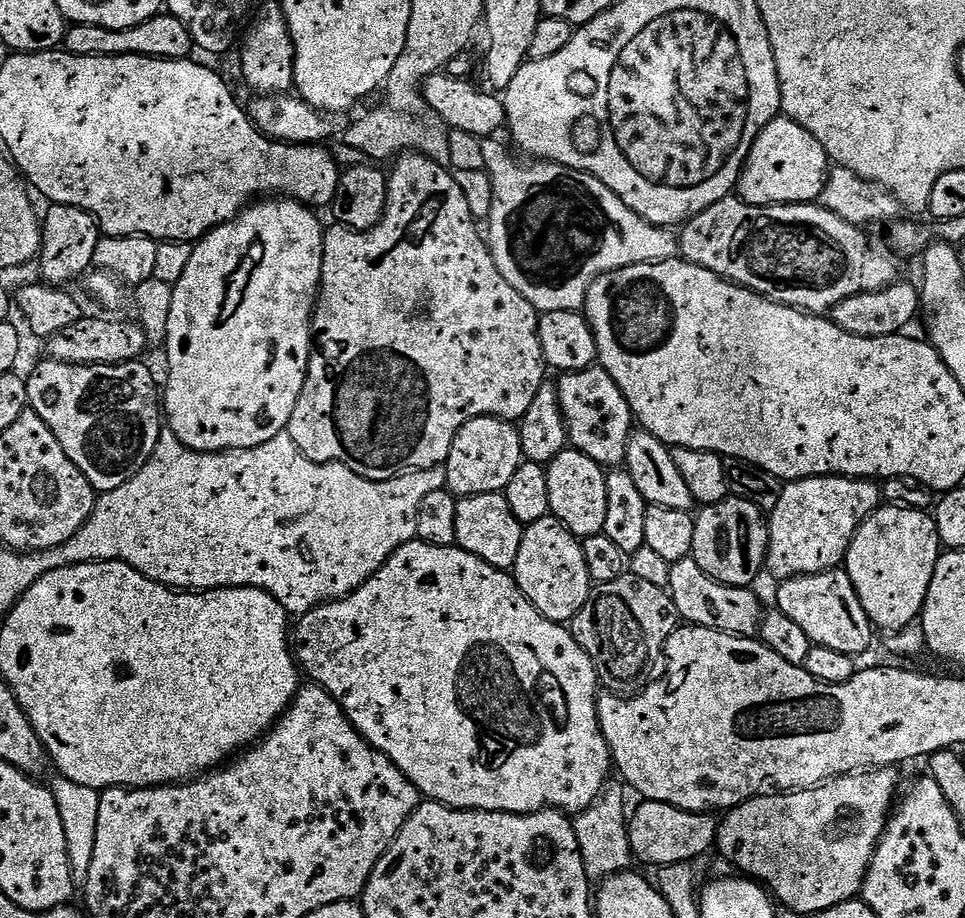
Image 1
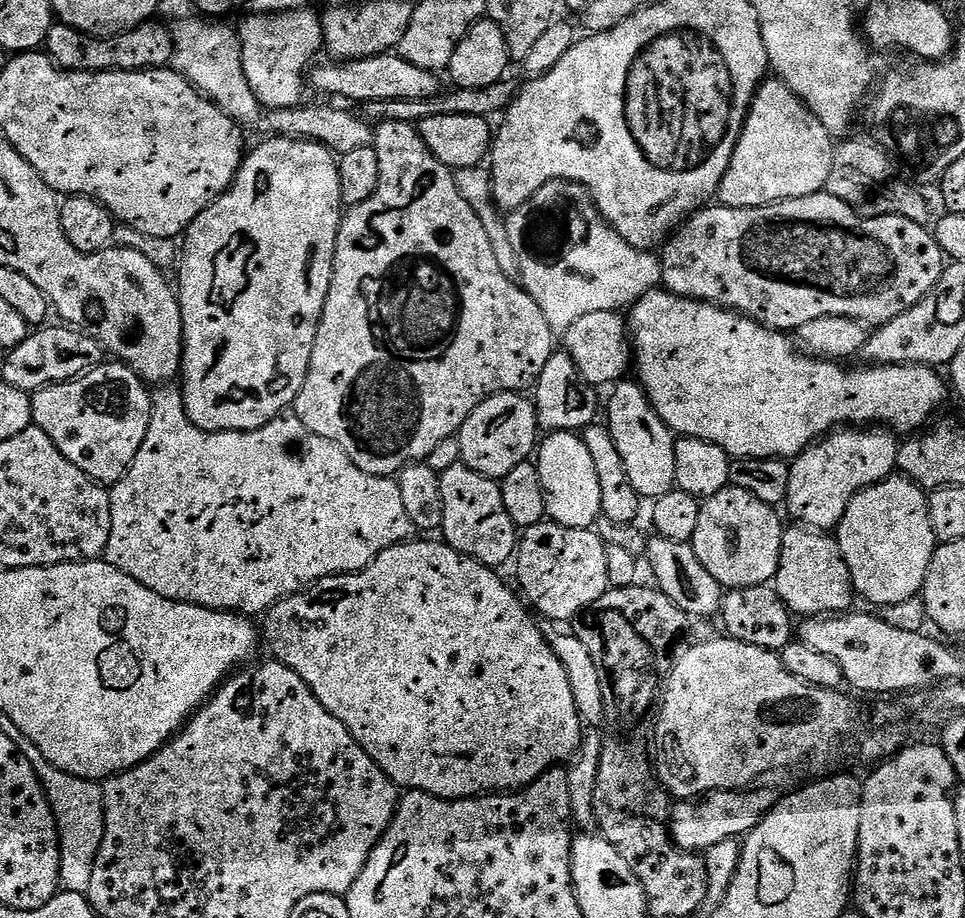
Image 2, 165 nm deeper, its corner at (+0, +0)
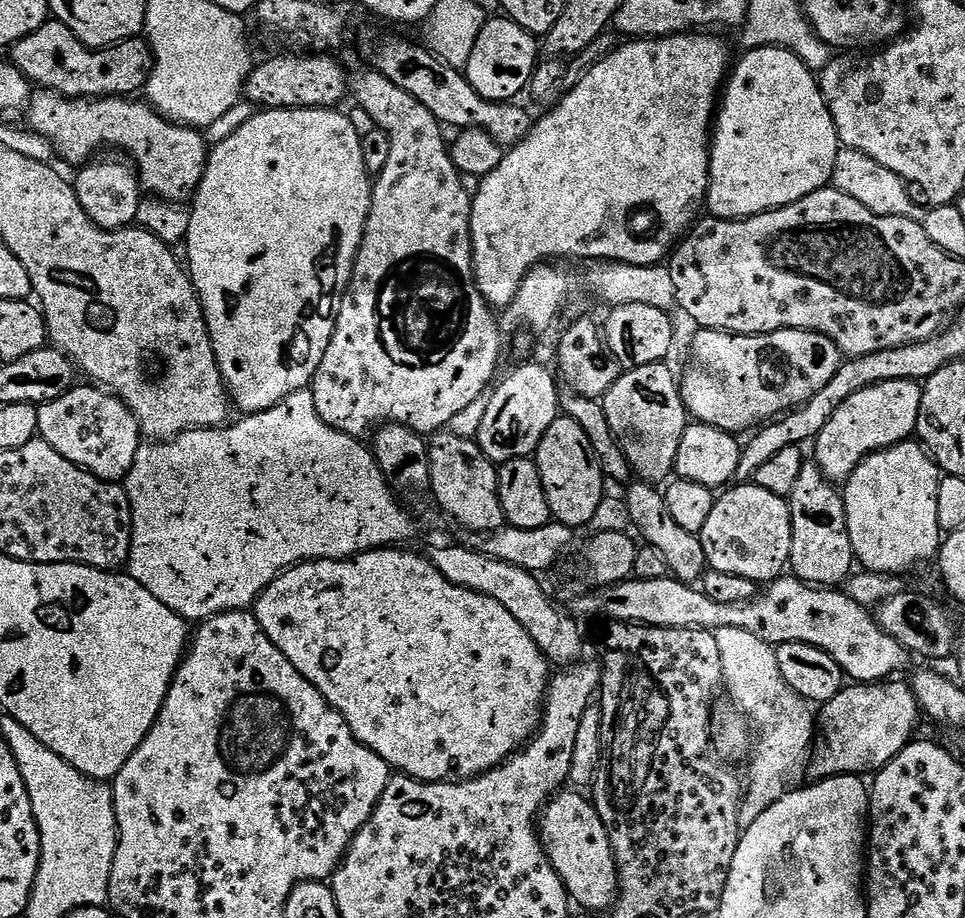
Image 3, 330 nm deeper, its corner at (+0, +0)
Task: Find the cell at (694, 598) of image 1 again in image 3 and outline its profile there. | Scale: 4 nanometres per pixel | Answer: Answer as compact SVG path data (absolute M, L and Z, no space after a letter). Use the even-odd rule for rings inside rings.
M652 482L629 483L626 491L628 491L626 501L631 527L640 531L639 539L644 544L654 546L654 550L658 550L658 554L662 554L669 573L675 579L690 585L703 581L704 573L709 571L709 566L706 554L702 550L700 537L697 533L682 530L682 526L678 526L678 522L674 522L670 510L666 510L666 498L663 491Z

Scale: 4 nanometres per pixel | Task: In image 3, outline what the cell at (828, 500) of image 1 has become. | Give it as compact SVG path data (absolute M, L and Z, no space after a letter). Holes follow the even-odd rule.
M915 380L878 382L850 394L816 435L814 462L827 480L846 482L867 456L893 448L915 433L918 410L922 406L923 387Z

